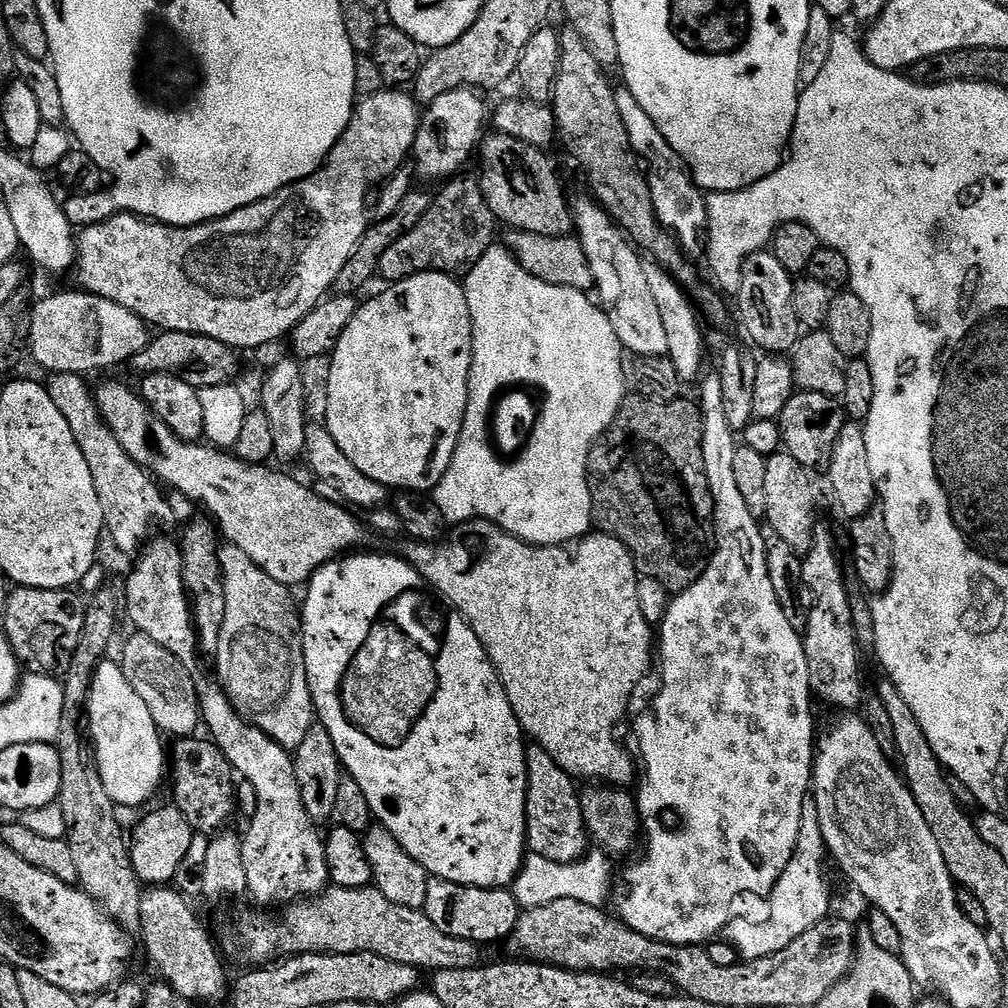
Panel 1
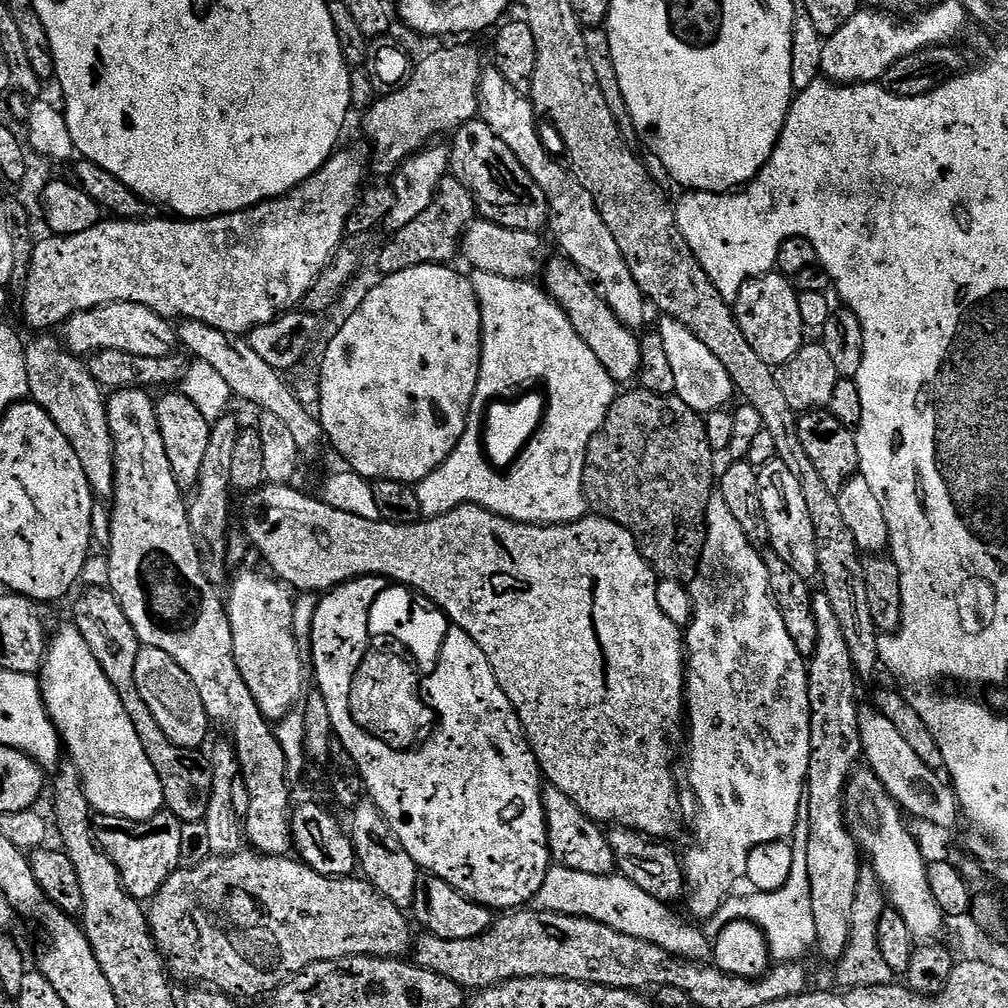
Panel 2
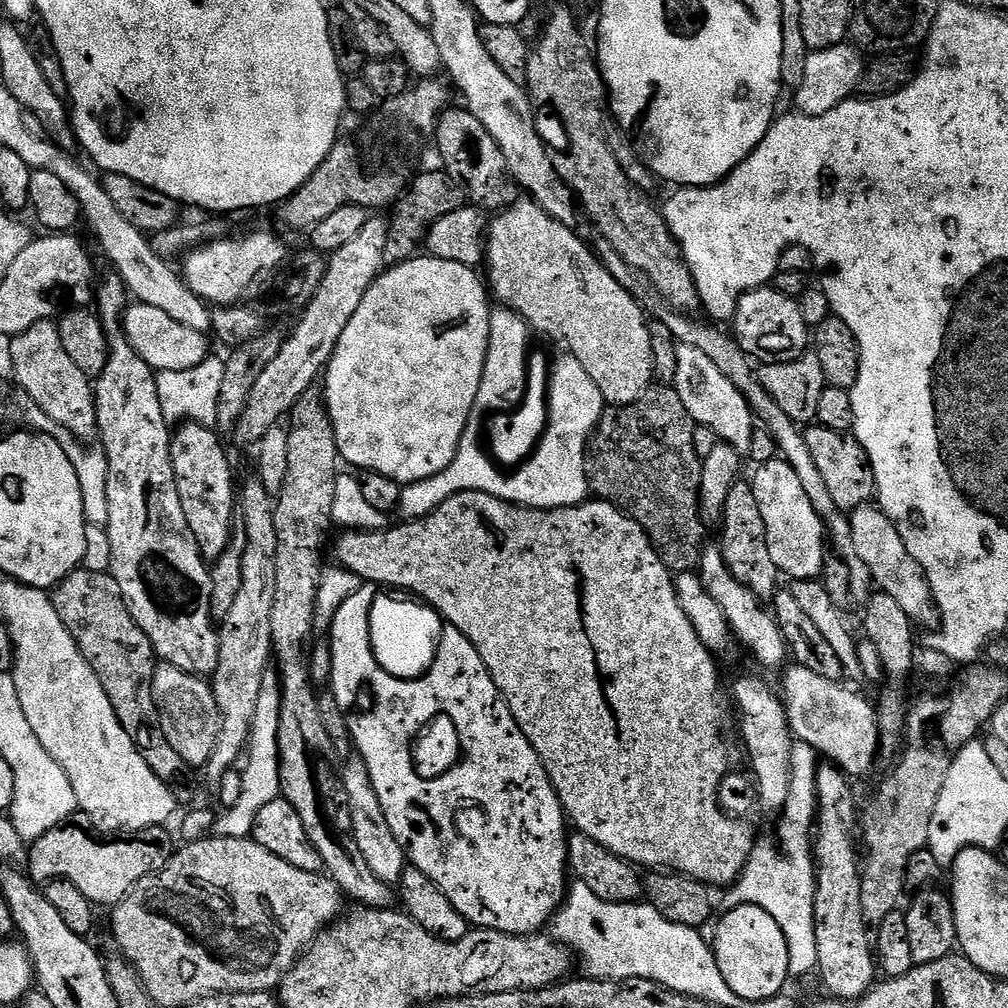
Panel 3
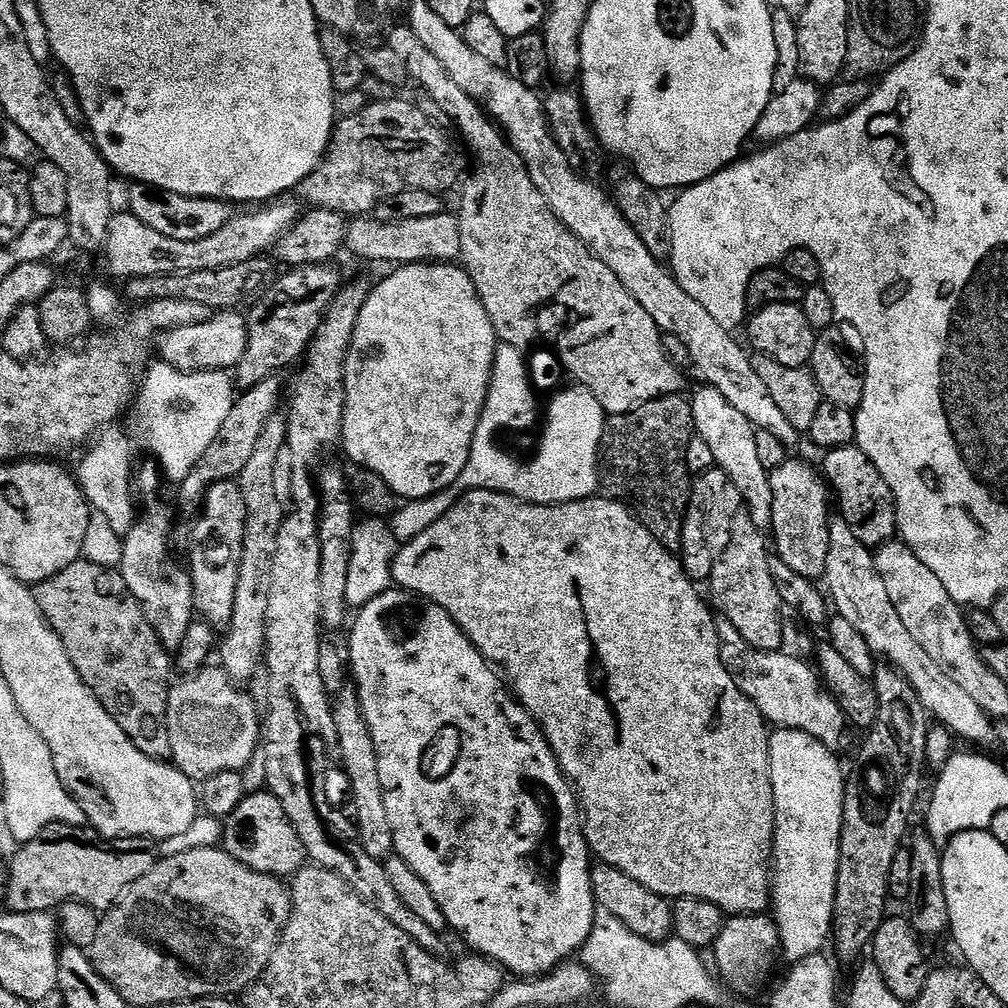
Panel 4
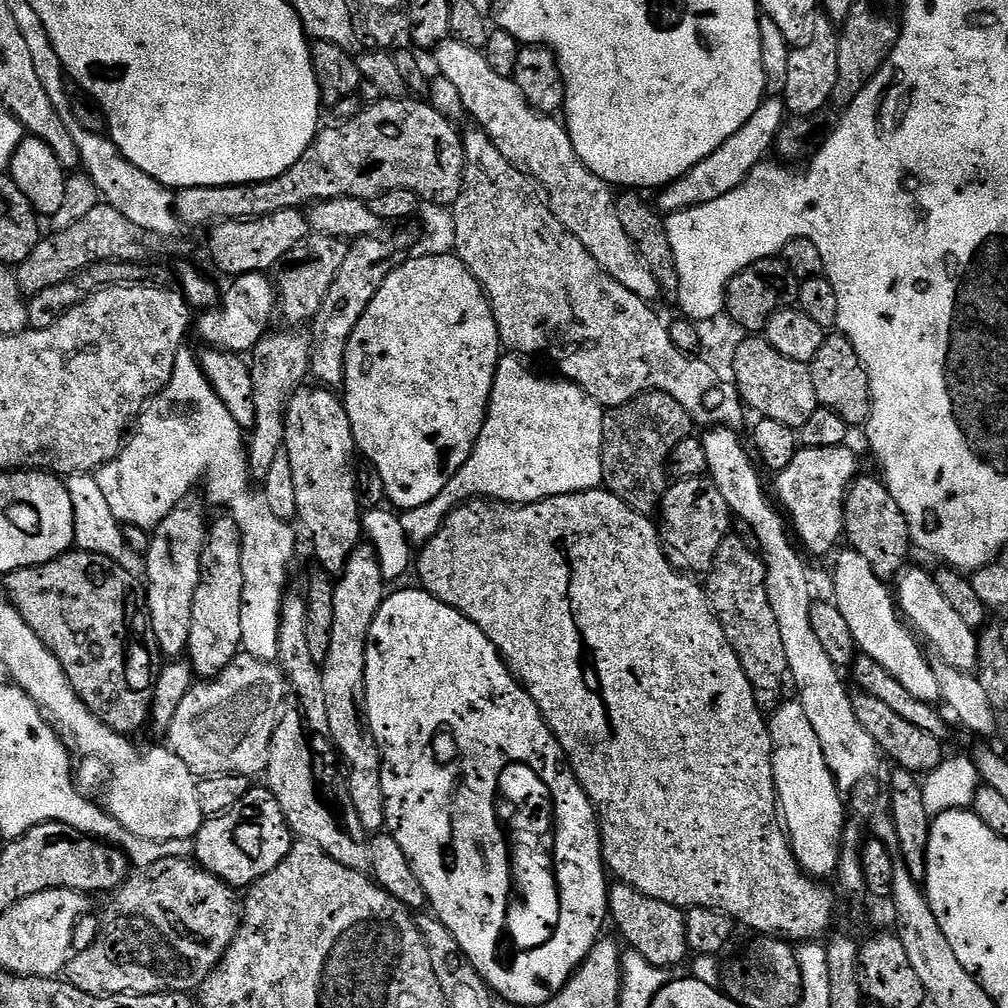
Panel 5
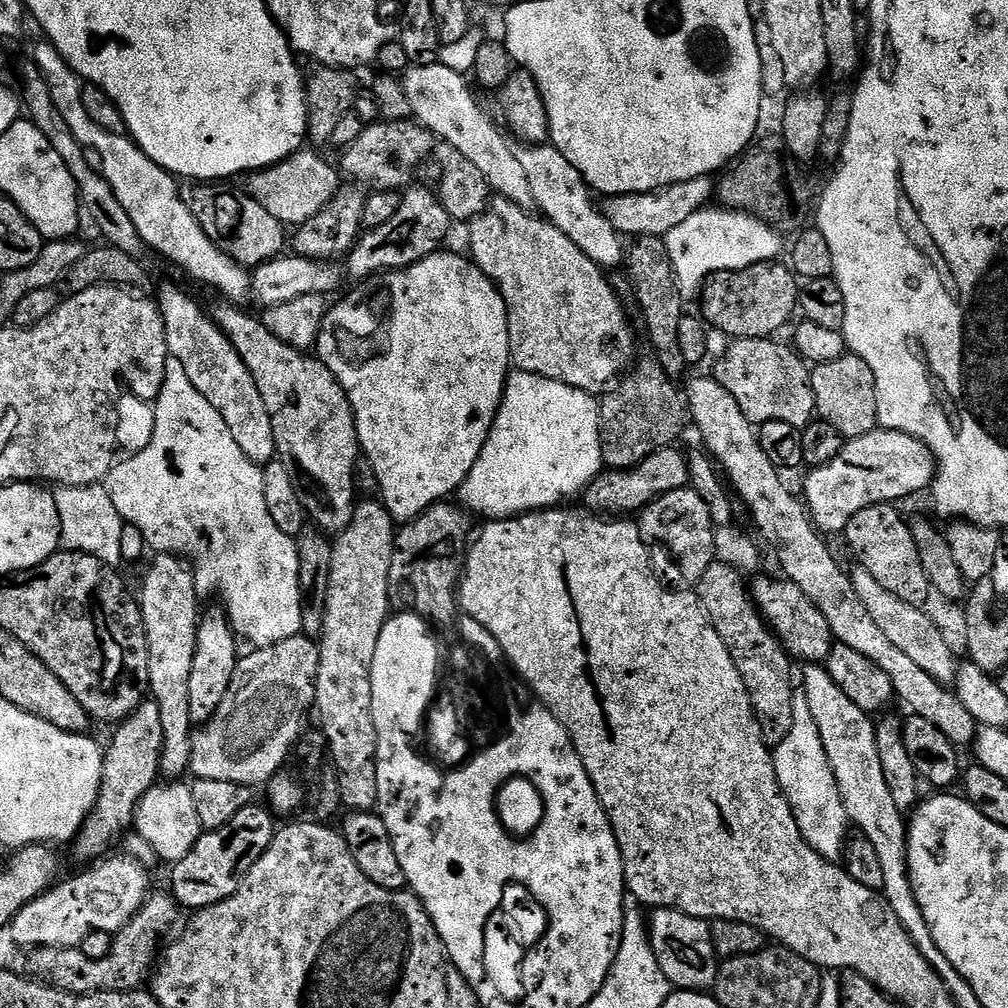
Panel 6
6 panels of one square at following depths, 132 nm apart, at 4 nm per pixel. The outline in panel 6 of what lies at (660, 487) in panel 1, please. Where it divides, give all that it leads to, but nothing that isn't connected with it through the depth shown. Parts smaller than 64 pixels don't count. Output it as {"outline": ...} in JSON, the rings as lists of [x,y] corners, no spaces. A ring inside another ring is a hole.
{"outline":[[[655,358],[642,360],[600,400],[602,458],[612,470],[637,468],[650,454],[673,447],[684,432],[684,423],[690,420],[681,389],[679,392],[672,385],[675,383]]]}

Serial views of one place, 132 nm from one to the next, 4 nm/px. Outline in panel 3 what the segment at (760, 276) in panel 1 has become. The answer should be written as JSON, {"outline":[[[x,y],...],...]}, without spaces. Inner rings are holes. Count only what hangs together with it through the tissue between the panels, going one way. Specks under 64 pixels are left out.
{"outline":[[[774,286],[755,288],[744,293],[736,307],[734,327],[736,343],[746,355],[760,364],[794,362],[810,348],[810,329],[806,318],[802,318],[799,303]]]}

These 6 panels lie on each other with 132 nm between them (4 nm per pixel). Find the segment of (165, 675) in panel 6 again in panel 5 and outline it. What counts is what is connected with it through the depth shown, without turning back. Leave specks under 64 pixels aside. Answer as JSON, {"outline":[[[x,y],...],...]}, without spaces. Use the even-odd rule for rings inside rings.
{"outline":[[[185,502],[176,508],[167,516],[166,519],[151,533],[152,541],[148,544],[148,552],[146,551],[146,581],[148,580],[148,588],[146,587],[146,599],[148,602],[148,618],[152,621],[152,637],[158,642],[161,653],[168,658],[180,658],[187,653],[188,643],[190,642],[190,626],[194,618],[194,596],[198,594],[198,586],[200,585],[200,563],[202,562],[202,554],[204,553],[204,544],[208,541],[208,528],[206,520],[204,524],[204,512],[198,505],[193,502]]]}

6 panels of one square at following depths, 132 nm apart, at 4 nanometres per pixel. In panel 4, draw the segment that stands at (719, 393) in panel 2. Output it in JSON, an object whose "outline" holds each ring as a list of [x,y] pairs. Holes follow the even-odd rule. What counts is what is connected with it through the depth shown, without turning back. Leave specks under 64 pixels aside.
{"outline":[[[700,386],[700,389],[690,396],[690,403],[695,435],[706,438],[716,459],[716,467],[726,473],[730,482],[734,482],[736,495],[740,497],[754,524],[761,530],[767,529],[772,522],[772,491],[768,488],[770,472],[763,468],[757,457],[757,429],[713,388]]]}

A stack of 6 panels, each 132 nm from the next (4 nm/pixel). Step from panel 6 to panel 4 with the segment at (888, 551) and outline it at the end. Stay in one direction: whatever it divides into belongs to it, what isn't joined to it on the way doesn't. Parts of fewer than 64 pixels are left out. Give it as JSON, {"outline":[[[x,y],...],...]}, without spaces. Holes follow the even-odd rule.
{"outline":[[[855,443],[829,448],[823,456],[823,479],[834,493],[835,503],[836,500],[840,503],[839,519],[844,520],[850,530],[854,530],[854,538],[873,550],[893,539],[898,532],[896,499],[892,497],[890,486],[886,486],[886,478],[882,478],[878,466],[874,466],[874,462],[870,462],[868,455]]]}

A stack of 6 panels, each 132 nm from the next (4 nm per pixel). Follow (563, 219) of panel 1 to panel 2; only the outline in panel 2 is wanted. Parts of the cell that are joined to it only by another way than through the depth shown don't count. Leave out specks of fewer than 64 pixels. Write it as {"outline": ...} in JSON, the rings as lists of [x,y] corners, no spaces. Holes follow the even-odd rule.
{"outline":[[[471,120],[451,133],[448,162],[451,175],[470,190],[476,211],[483,219],[510,230],[539,233],[547,229],[546,194],[542,194],[538,182],[526,174],[526,166],[514,158],[510,146],[506,146],[506,142],[502,142],[502,138],[498,138],[484,120]]]}

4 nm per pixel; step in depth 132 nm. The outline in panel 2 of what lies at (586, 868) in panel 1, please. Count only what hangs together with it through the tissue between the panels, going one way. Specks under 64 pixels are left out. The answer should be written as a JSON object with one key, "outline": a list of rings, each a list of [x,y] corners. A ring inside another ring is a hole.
{"outline":[[[549,867],[542,886],[532,898],[530,908],[533,912],[553,912],[563,916],[581,916],[594,922],[602,922],[622,934],[630,934],[630,938],[642,938],[642,942],[654,942],[654,946],[662,946],[662,950],[680,956],[684,960],[704,962],[710,956],[710,941],[695,923],[689,922],[687,919],[684,919],[685,921],[679,920],[671,912],[673,909],[669,905],[663,904],[658,898],[650,898],[650,894],[646,894],[646,890],[639,889],[638,886],[634,885],[634,882],[630,882],[629,879],[619,874],[610,876],[584,874],[581,871],[574,871],[569,868]]]}

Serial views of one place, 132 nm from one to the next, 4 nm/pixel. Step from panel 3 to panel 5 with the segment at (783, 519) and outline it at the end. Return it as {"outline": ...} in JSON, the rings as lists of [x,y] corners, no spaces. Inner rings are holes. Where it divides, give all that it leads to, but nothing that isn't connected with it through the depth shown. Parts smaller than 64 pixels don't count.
{"outline":[[[848,446],[801,447],[794,460],[790,462],[790,466],[775,477],[776,490],[781,500],[779,503],[782,508],[784,503],[783,511],[790,519],[791,531],[799,547],[809,557],[810,555],[831,557],[837,551],[836,543],[844,536],[844,501],[848,499],[848,490],[853,480],[857,479],[861,471],[860,464],[850,449],[851,447]]]}

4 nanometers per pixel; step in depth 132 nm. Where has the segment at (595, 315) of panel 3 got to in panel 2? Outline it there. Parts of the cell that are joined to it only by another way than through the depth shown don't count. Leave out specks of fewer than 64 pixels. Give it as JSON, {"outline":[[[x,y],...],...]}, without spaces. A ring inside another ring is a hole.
{"outline":[[[559,258],[549,259],[542,269],[542,284],[552,301],[555,302],[570,318],[574,330],[594,350],[598,362],[606,368],[606,374],[616,381],[617,385],[624,386],[627,380],[635,381],[640,375],[639,344],[640,336],[633,329],[627,328],[610,310],[610,306],[604,301],[603,296],[590,283],[589,277],[585,276],[571,260]]]}

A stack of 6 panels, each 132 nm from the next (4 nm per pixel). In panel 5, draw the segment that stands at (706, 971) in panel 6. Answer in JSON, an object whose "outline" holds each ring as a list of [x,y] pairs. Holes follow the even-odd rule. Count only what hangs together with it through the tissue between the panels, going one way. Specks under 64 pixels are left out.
{"outline":[[[616,882],[608,890],[608,911],[611,923],[616,923],[621,938],[628,943],[627,947],[642,954],[642,958],[646,958],[646,962],[655,968],[671,970],[690,956],[688,918],[681,909],[658,902],[626,883]]]}

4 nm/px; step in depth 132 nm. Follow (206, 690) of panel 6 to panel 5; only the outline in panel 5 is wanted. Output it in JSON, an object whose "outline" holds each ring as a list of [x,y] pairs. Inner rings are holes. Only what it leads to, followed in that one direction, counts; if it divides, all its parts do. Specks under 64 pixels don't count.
{"outline":[[[227,514],[211,521],[200,563],[200,585],[194,596],[194,618],[186,659],[201,681],[212,682],[242,652],[242,626],[246,622],[246,597],[242,574],[242,546],[238,526]]]}

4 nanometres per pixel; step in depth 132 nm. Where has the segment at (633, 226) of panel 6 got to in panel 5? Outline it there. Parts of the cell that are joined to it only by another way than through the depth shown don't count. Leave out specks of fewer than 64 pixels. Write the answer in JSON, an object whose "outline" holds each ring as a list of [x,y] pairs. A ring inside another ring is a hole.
{"outline":[[[766,98],[760,103],[750,122],[746,122],[746,126],[738,130],[738,134],[731,136],[723,146],[714,150],[714,154],[698,162],[698,166],[694,166],[683,178],[675,180],[659,193],[659,211],[664,214],[685,212],[706,202],[714,202],[714,198],[722,198],[722,194],[730,194],[730,190],[744,183],[744,179],[767,157],[764,155],[773,151],[779,130],[785,123],[786,109],[783,99]]]}

